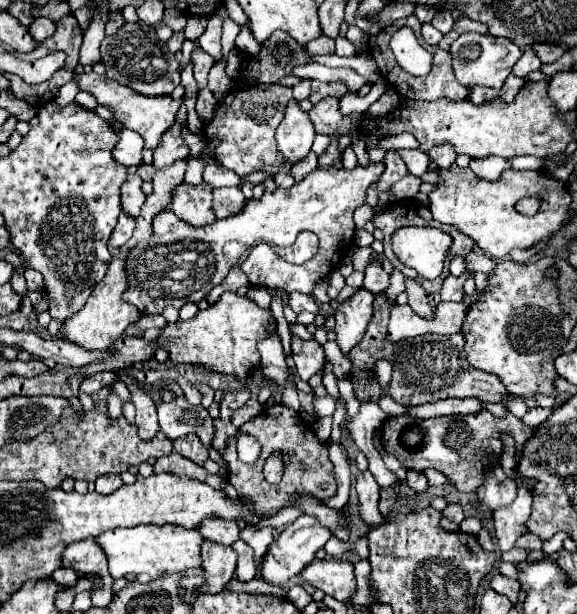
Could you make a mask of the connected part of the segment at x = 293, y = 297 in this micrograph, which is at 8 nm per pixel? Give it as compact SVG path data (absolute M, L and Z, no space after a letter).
M292 292L290 294L290 308L294 312L302 312L302 310L308 310L308 312L318 312L318 304L314 302L312 296L306 296L306 294L300 294L300 292Z

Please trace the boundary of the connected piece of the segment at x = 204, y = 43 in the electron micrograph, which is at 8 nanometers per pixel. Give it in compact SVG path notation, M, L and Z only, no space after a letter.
M210 16L208 26L206 26L204 34L198 38L198 42L204 52L214 56L214 60L220 60L220 34L222 34L222 18Z

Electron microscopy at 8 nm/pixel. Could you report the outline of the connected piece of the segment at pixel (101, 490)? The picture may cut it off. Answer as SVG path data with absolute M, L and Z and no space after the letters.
M106 474L106 476L100 476L100 478L96 478L96 492L98 492L98 494L110 494L110 492L118 490L120 486L122 486L122 480L120 480L120 476Z

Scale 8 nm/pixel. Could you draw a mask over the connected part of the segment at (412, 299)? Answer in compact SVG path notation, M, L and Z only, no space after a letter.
M406 278L406 292L408 292L408 306L410 306L420 318L432 320L432 318L434 318L434 308L428 304L424 288L422 288L416 280Z

